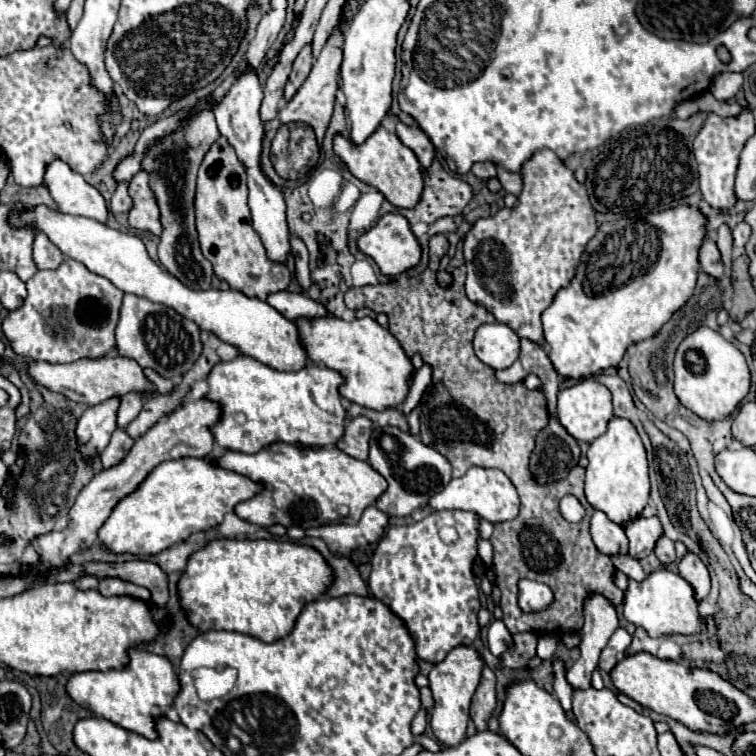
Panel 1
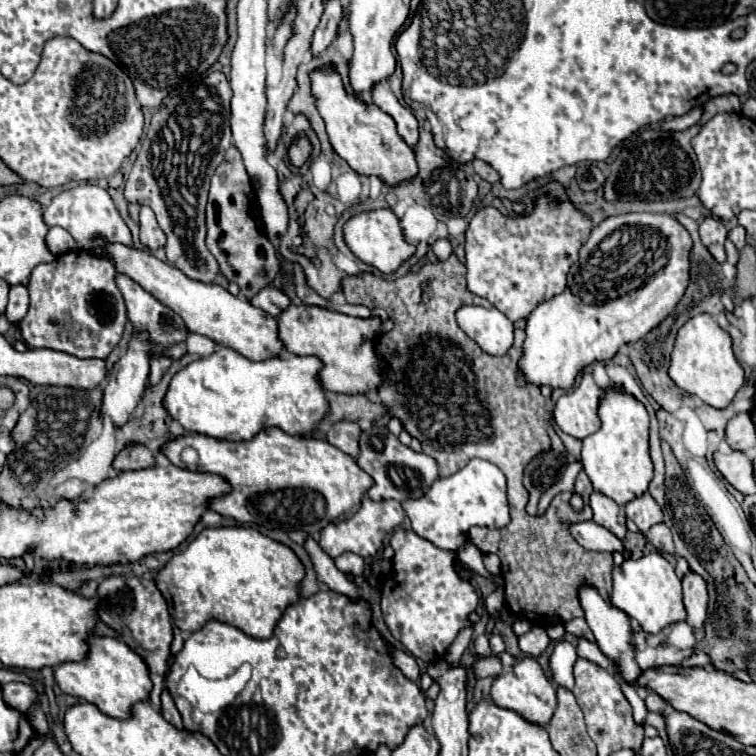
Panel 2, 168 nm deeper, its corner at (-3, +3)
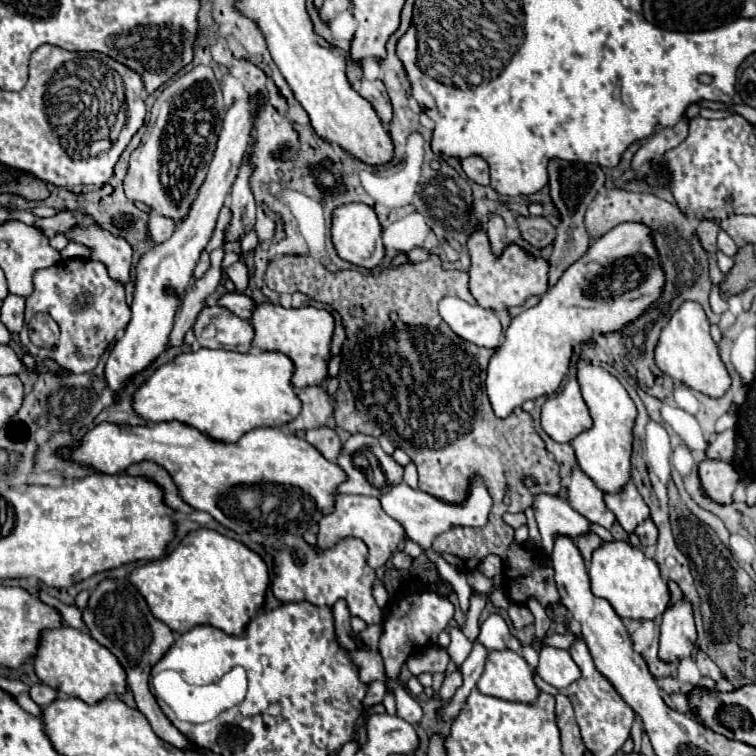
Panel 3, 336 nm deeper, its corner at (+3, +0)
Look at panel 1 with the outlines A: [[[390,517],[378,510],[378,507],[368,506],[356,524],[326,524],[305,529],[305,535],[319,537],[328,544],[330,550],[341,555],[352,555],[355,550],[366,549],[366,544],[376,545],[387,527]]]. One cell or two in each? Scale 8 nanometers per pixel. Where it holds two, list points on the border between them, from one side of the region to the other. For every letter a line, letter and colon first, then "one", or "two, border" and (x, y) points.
A: one

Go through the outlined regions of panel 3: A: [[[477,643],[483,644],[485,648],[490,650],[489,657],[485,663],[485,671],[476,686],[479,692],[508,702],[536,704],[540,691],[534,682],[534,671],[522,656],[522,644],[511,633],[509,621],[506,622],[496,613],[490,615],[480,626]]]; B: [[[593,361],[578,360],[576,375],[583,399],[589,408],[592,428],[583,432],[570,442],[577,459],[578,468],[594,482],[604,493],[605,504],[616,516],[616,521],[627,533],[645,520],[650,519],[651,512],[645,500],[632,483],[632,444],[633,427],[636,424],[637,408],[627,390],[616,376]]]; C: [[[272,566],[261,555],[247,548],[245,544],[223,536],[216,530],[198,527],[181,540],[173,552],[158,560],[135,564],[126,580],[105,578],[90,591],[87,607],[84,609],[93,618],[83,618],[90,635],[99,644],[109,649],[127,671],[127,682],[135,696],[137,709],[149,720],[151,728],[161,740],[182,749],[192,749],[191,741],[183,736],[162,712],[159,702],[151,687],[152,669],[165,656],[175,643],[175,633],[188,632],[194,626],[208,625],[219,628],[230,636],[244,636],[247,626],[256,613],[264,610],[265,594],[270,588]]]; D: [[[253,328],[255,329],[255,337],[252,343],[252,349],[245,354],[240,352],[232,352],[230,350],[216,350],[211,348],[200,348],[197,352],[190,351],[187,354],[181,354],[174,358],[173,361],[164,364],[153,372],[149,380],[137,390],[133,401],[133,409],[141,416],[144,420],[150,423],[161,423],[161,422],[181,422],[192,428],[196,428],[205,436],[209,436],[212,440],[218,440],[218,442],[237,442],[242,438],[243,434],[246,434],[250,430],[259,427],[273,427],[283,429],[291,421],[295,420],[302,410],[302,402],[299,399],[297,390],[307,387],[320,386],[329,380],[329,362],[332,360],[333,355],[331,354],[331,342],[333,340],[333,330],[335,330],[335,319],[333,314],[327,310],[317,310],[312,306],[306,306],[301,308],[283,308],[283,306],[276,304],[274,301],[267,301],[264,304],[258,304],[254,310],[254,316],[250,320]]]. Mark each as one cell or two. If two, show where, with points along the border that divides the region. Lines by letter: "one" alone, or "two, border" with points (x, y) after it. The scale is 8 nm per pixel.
A: two, border (490, 651), (508, 648), (520, 653)
B: two, border (631, 481), (618, 493), (604, 494)
C: two, border (127, 579), (146, 601), (150, 611), (174, 633)
D: two, border (253, 348), (280, 351), (285, 354), (294, 365), (290, 383), (296, 390)

